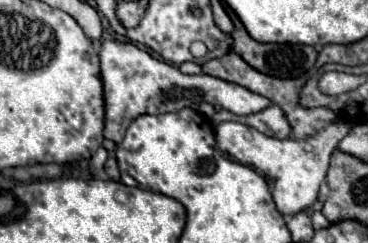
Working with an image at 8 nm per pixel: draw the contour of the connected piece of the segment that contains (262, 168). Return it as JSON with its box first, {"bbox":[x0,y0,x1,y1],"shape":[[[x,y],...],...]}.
{"bbox":[215,121,351,215],"shape":[[[335,121],[329,127],[317,131],[315,135],[299,141],[299,139],[273,139],[273,137],[261,135],[259,131],[253,131],[253,127],[245,127],[243,123],[221,123],[221,125],[215,127],[215,137],[217,137],[219,149],[223,151],[223,155],[229,161],[251,167],[253,171],[257,171],[267,181],[267,185],[271,189],[271,195],[273,195],[273,201],[277,205],[277,211],[281,215],[295,215],[299,211],[309,209],[317,201],[319,187],[325,181],[325,173],[329,169],[329,157],[337,149],[339,141],[349,133],[349,129],[351,129],[351,125],[347,121]]]}

